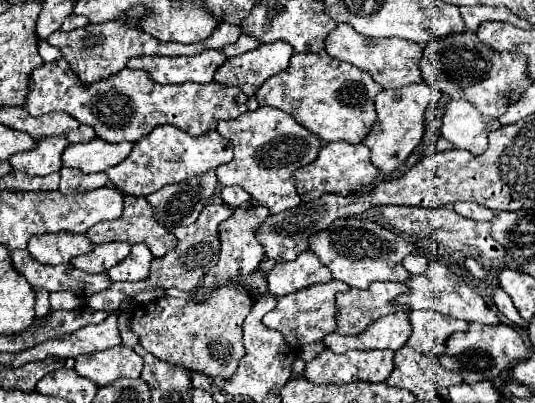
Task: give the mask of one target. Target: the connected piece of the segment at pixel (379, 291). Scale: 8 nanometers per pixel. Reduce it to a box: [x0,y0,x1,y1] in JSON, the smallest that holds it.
[336,282,408,336]

